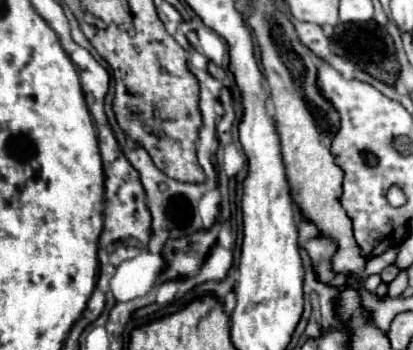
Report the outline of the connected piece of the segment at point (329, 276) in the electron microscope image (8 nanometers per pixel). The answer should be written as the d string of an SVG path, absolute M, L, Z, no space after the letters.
M298 215L298 229L300 229L298 243L300 243L300 247L304 247L308 251L314 271L316 271L316 279L330 287L346 285L348 275L336 273L332 269L332 257L338 249L338 243L326 235L322 235L318 231L318 227L312 221L306 221L302 215Z

